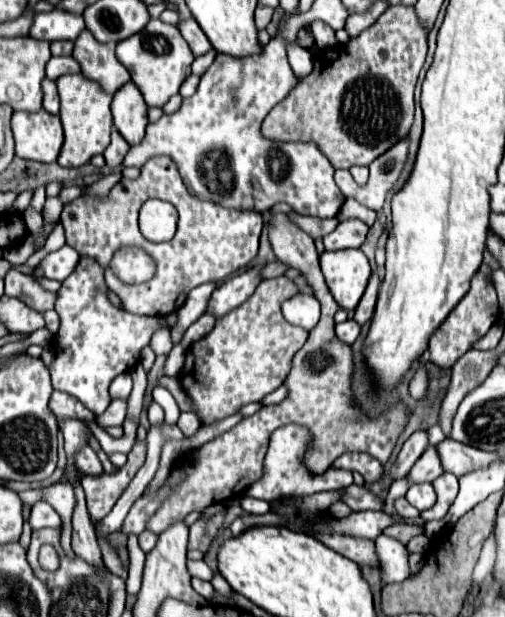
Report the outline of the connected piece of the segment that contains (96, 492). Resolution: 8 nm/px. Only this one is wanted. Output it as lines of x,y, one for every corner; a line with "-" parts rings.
136,443
134,449
128,455
128,463
114,475
100,475
100,477
82,477
82,487
86,493
88,513
92,521
100,521
110,513
122,491
126,489
126,483
134,477
134,473
144,465
146,457
146,443

